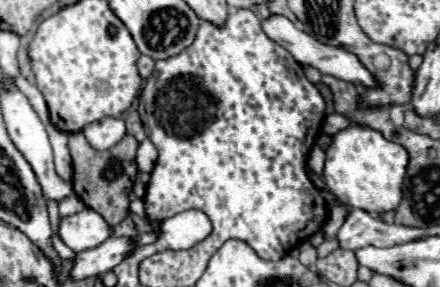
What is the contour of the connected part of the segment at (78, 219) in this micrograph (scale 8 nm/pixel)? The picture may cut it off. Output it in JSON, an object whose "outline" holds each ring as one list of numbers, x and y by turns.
{"outline":[[84,208,82,212,60,220,60,238,74,252,96,248,112,234,114,228,92,208]]}

